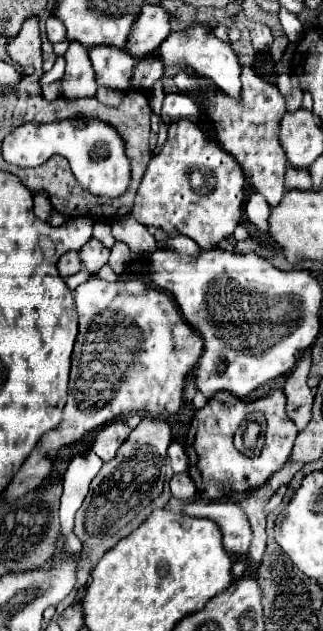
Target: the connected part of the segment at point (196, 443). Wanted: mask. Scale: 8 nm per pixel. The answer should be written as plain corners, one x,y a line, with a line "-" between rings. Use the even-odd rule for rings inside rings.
273,389
257,401
241,401
231,393
217,393
209,403
195,411
195,417
185,439
185,447
197,453
197,461
191,463
191,473
197,483
199,497
205,501
219,501
223,497
231,499
233,493
259,489
279,467
289,461
297,431
293,421
285,413
285,395
281,389
-
255,411
261,411
267,417
267,439
259,457
245,457
233,445
233,435
237,427

